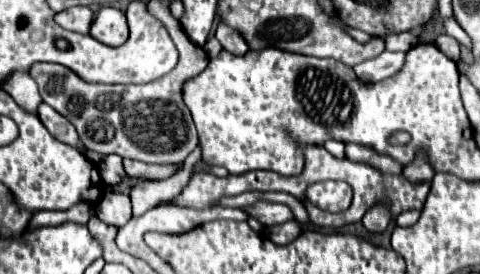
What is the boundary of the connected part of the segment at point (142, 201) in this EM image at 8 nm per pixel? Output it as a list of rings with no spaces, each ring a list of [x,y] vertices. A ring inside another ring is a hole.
[[[189,166],[179,170],[175,176],[167,180],[145,180],[131,188],[131,202],[133,202],[133,216],[141,216],[147,208],[157,206],[161,200],[175,198],[189,182]]]

